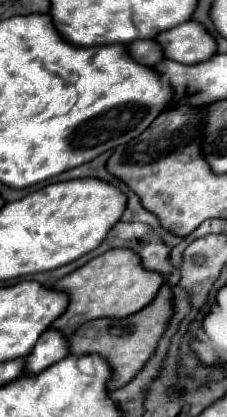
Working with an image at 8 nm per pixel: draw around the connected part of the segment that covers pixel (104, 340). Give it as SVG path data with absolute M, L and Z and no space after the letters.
M164 284L160 288L160 292L156 294L156 298L146 308L142 308L140 312L136 312L128 318L120 318L120 320L100 318L100 320L90 320L90 322L82 324L70 336L70 354L74 354L74 356L100 354L100 356L104 356L112 366L112 378L108 382L108 390L118 390L118 388L126 386L144 368L144 364L152 358L152 354L156 352L158 340L166 332L172 316L174 316L174 298L172 298L170 286Z

